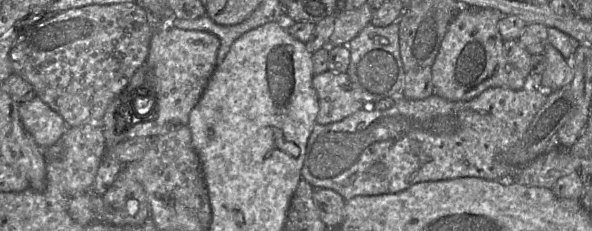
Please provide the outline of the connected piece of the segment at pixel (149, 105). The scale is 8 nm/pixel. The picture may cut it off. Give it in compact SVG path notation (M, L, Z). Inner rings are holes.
M154 21L154 34L146 62L135 72L125 91L110 102L101 121L106 152L92 188L99 195L106 193L123 170L111 149L129 139L157 137L188 125L190 113L217 67L220 39L216 35L166 25L166 22Z

